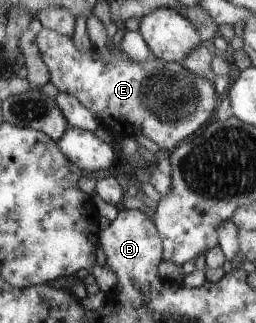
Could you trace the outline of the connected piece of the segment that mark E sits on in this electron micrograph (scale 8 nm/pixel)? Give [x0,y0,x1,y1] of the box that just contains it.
[37,28,219,150]

